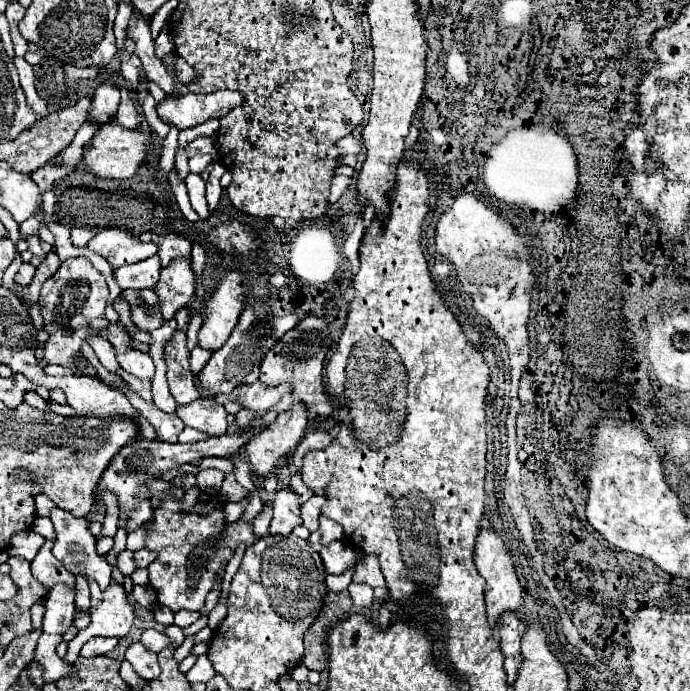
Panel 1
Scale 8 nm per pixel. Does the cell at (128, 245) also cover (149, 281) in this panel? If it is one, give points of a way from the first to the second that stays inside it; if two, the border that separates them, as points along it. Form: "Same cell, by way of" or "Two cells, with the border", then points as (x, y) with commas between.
Two cells, with the border (114, 269), (119, 266), (126, 266), (127, 264), (134, 264), (135, 262), (140, 262), (141, 260), (146, 260), (147, 258), (156, 255)

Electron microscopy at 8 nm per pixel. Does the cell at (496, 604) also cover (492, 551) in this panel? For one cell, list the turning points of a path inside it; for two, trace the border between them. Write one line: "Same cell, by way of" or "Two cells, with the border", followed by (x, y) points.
Same cell, by way of (503, 600), (499, 566)

